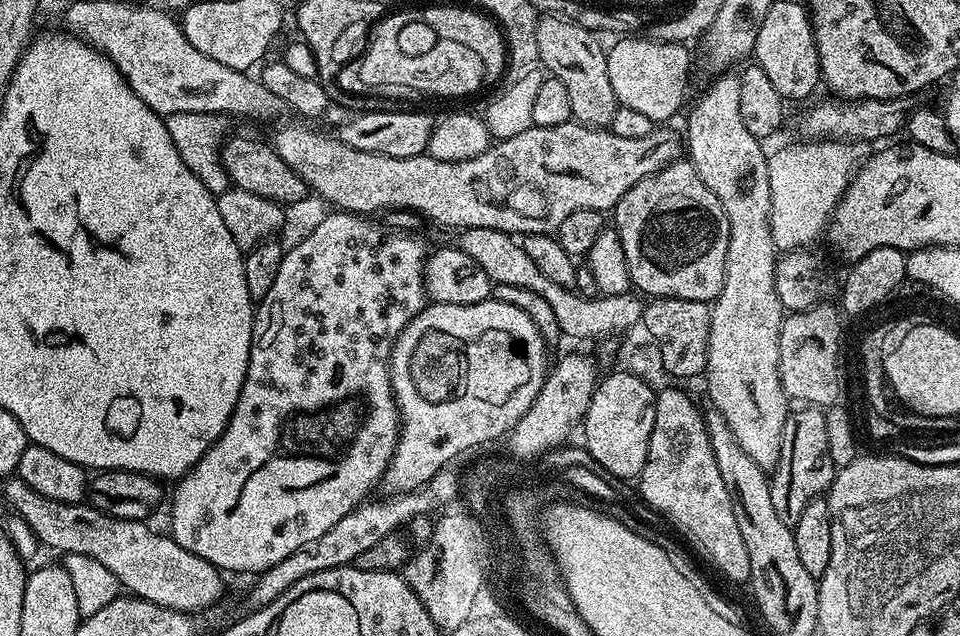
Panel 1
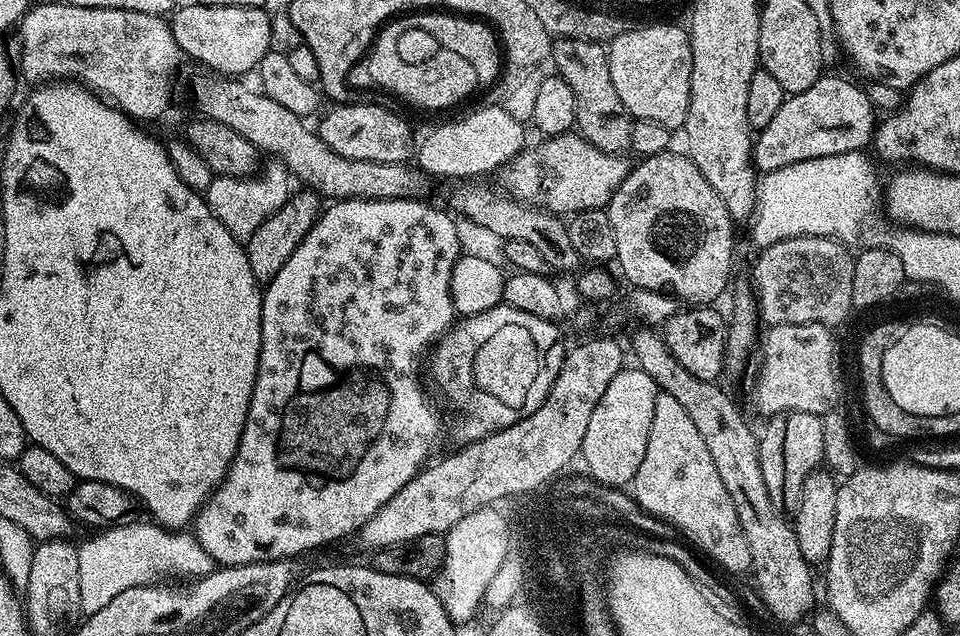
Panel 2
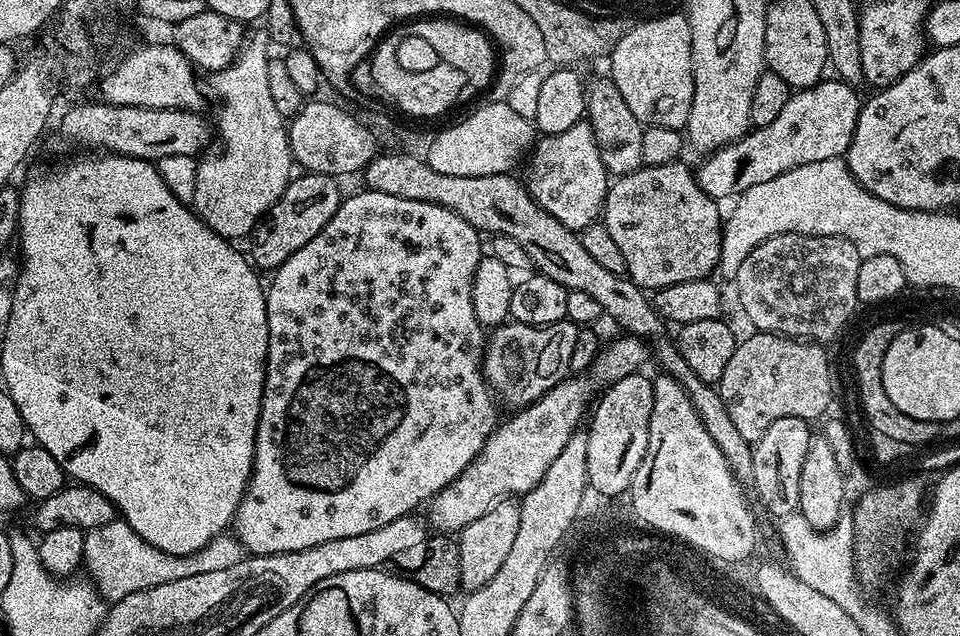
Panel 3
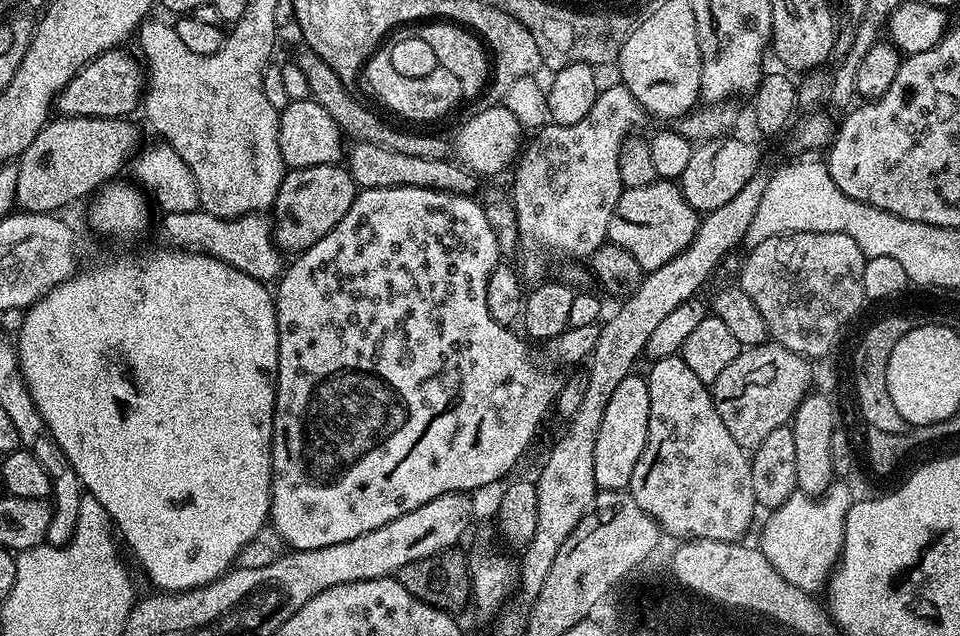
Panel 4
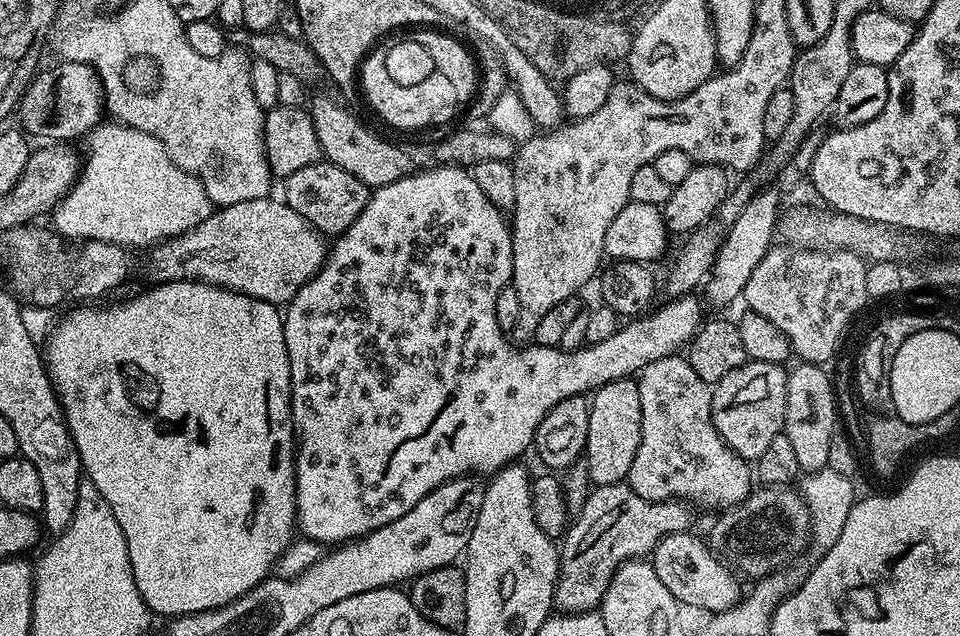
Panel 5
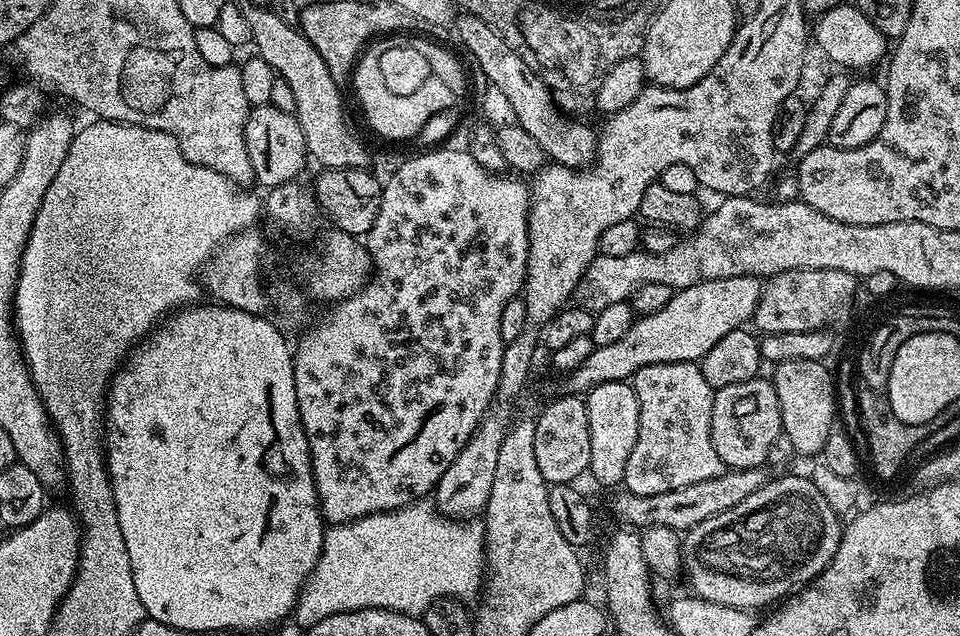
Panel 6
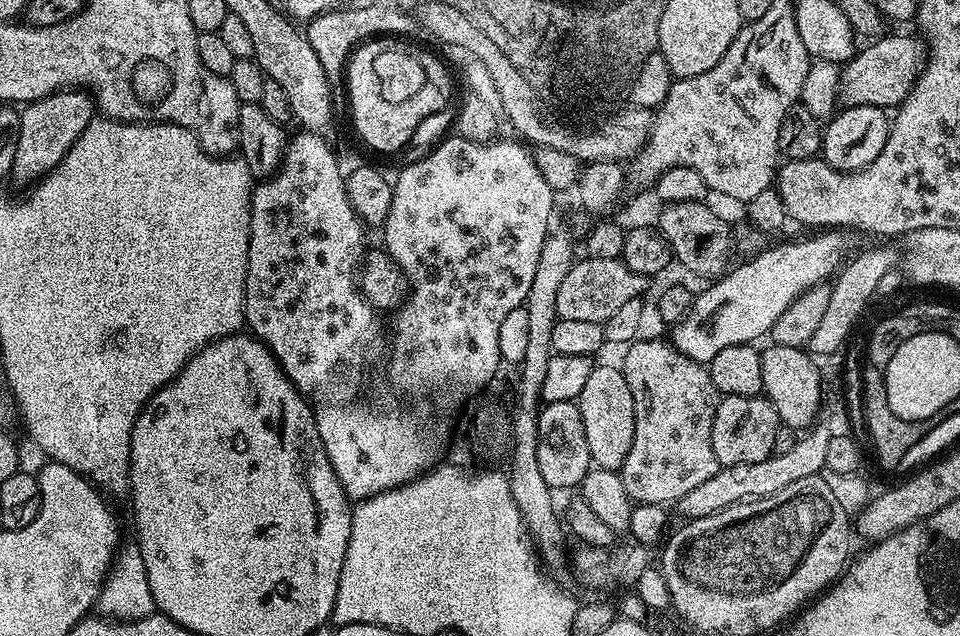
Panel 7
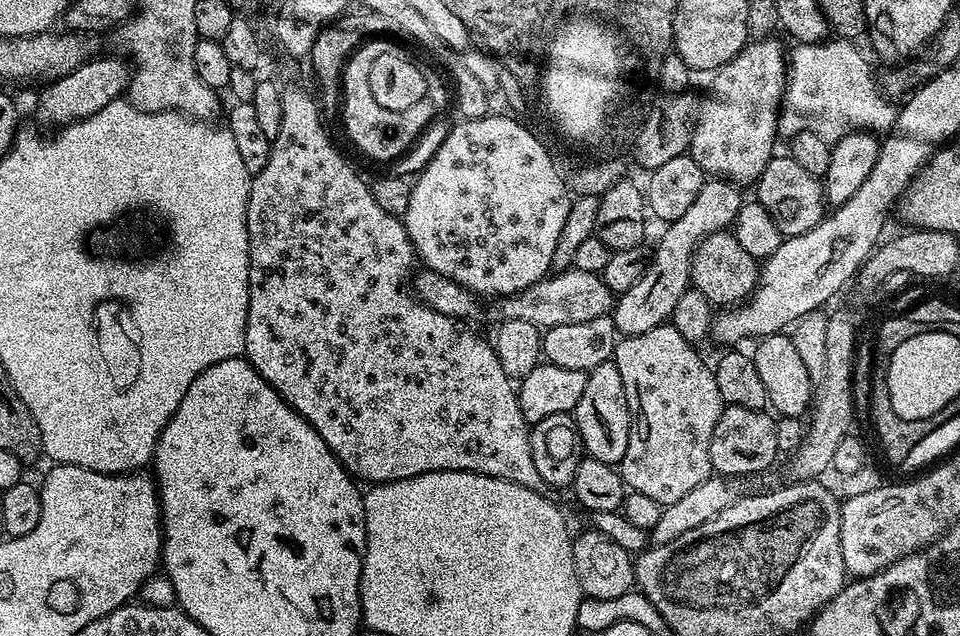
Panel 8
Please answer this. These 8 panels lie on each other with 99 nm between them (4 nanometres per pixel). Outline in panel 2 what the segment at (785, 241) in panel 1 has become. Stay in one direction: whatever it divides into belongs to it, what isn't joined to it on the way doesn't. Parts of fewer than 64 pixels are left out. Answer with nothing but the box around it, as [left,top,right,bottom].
[750,151,898,254]

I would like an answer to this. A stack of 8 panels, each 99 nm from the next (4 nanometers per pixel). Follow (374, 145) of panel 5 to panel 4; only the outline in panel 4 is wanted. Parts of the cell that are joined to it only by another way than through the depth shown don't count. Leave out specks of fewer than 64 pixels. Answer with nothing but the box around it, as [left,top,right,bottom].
[346,145,477,196]

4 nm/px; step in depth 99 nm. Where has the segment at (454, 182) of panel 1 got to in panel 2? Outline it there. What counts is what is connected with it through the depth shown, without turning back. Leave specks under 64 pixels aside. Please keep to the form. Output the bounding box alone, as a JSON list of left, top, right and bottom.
[192,74,630,214]

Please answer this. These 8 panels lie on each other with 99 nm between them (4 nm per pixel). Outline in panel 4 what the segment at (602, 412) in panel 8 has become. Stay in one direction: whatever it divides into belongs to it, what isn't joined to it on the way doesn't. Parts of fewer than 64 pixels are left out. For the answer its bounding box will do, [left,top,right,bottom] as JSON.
[594,374,650,491]

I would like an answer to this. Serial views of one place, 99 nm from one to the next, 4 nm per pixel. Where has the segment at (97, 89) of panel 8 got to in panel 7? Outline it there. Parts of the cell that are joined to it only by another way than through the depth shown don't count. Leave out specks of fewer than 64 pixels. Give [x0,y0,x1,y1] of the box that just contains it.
[10,88,94,185]

